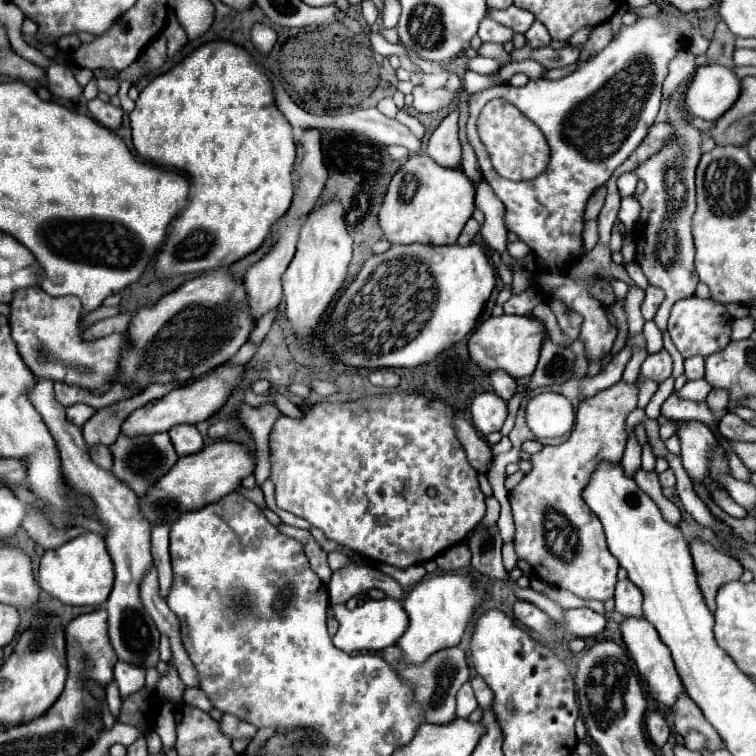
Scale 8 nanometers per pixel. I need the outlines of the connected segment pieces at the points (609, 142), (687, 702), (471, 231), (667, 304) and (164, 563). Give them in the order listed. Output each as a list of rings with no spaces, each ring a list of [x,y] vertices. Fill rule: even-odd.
[[[658,12],[638,18],[630,26],[622,24],[604,50],[592,54],[584,62],[578,62],[578,68],[560,80],[538,78],[520,88],[502,84],[470,96],[470,116],[466,132],[470,146],[478,156],[480,172],[492,186],[494,194],[506,206],[506,228],[514,232],[522,242],[526,242],[532,254],[542,260],[542,268],[536,272],[538,288],[548,298],[558,298],[570,310],[584,316],[578,338],[584,342],[584,352],[590,362],[600,362],[610,352],[616,340],[616,328],[610,324],[604,304],[590,294],[590,288],[598,282],[598,276],[594,274],[588,280],[574,280],[568,274],[566,266],[586,254],[582,230],[588,198],[594,194],[596,188],[608,182],[612,172],[636,150],[636,146],[648,134],[648,128],[654,124],[660,108],[662,82],[668,74],[668,64],[682,48],[686,48],[690,34],[692,24],[684,16]],[[498,96],[518,106],[518,110],[524,112],[544,132],[552,148],[548,168],[534,180],[512,182],[500,178],[490,162],[488,150],[478,136],[478,114],[490,98]],[[576,144],[620,148],[604,158],[588,158]]]
[[[682,692],[672,706],[672,716],[674,716],[674,728],[684,736],[686,730],[702,730],[708,738],[708,750],[714,752],[718,746],[722,746],[722,738],[718,732],[710,726],[710,722],[704,718],[700,708],[688,698],[686,692]]]
[[[470,218],[470,220],[466,222],[460,238],[458,238],[458,244],[462,244],[462,246],[464,246],[464,244],[470,244],[470,242],[476,238],[478,230],[480,230],[480,224],[478,224],[474,218]]]
[[[680,100],[668,102],[668,116],[672,118],[674,138],[664,150],[660,150],[654,158],[640,164],[636,168],[638,178],[646,184],[638,202],[642,204],[642,214],[634,226],[636,240],[636,262],[646,274],[648,282],[662,288],[666,298],[660,306],[660,312],[654,316],[654,322],[660,330],[666,328],[670,308],[676,300],[688,298],[694,294],[698,284],[698,274],[694,270],[694,244],[692,244],[692,216],[696,210],[694,200],[694,170],[700,160],[700,144],[702,132],[692,128],[686,118],[678,112]]]
[[[160,524],[152,528],[152,556],[154,556],[154,566],[158,570],[160,578],[160,596],[166,598],[172,586],[172,564],[170,564],[170,554],[168,554],[168,526]]]

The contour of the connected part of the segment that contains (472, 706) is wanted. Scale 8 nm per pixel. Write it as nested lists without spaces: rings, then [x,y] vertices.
[[[466,682],[462,688],[460,688],[460,692],[458,692],[458,708],[456,708],[456,714],[458,714],[458,718],[468,718],[476,708],[478,708],[478,702],[476,702],[476,698],[474,698],[474,692],[472,692],[472,688],[470,688],[470,684]]]

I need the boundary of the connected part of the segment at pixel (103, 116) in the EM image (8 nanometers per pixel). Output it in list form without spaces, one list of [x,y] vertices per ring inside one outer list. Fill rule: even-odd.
[[[94,98],[88,102],[88,110],[92,114],[92,118],[96,122],[100,122],[102,126],[108,126],[112,130],[116,130],[122,124],[122,108],[112,106],[110,102],[102,102],[100,98]]]

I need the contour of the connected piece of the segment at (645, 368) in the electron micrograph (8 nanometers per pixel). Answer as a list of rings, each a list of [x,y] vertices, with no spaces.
[[[660,350],[656,354],[648,354],[640,368],[640,376],[646,376],[654,382],[664,382],[672,374],[672,358],[666,350]]]

